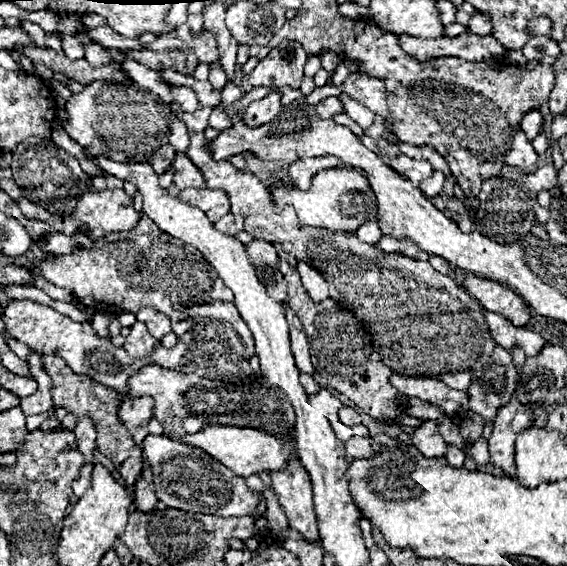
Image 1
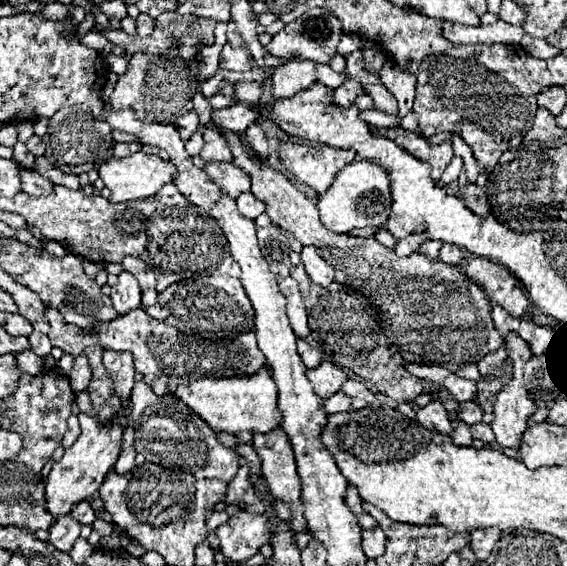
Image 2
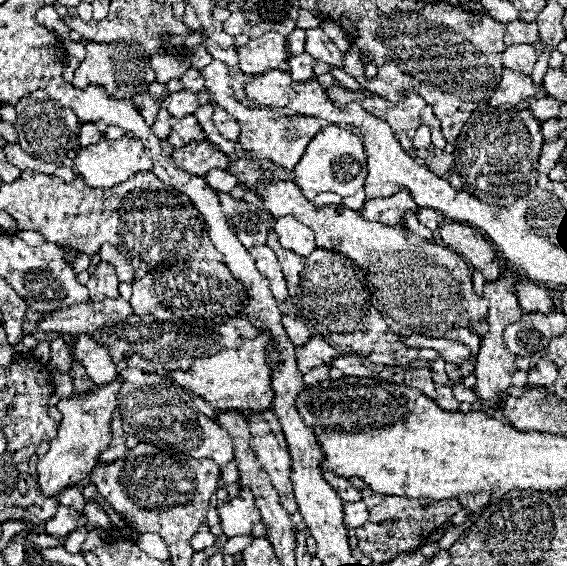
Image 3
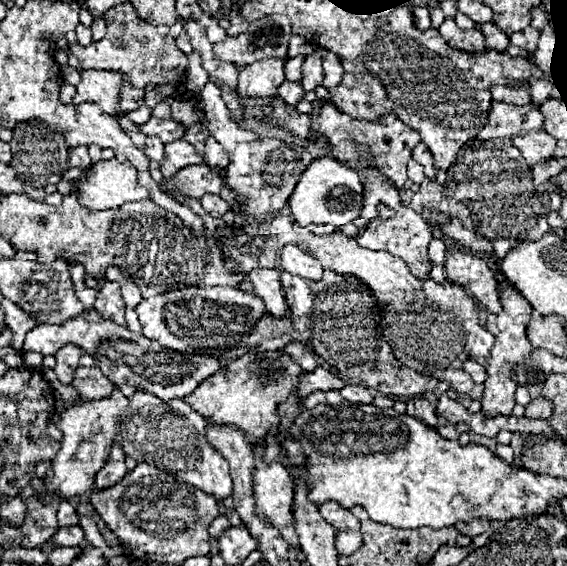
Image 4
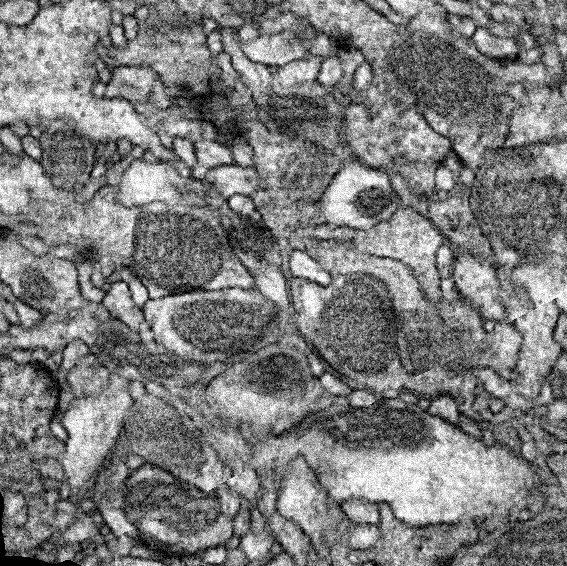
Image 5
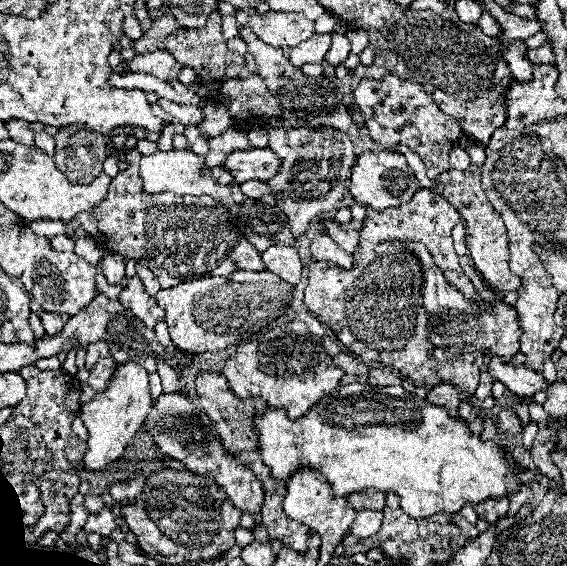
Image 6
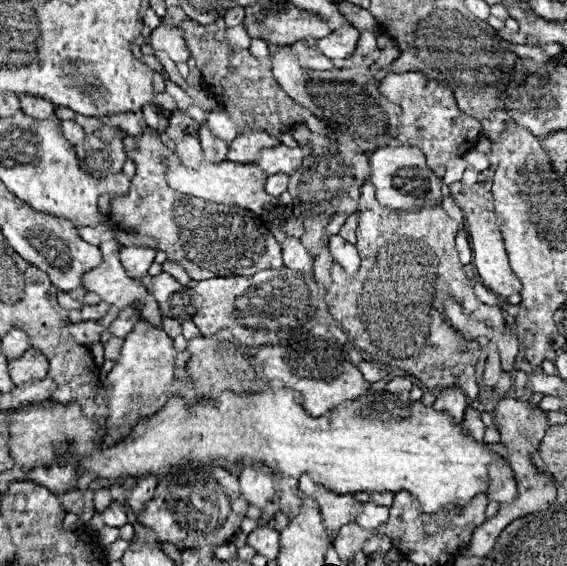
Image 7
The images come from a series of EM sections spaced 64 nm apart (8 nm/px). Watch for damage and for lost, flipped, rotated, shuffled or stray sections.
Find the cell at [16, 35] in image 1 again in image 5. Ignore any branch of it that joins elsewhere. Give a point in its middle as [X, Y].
[20, 13]

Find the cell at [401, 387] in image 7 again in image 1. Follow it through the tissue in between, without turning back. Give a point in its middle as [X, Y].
[348, 416]

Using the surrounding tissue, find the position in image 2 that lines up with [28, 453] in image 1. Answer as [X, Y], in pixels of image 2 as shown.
[20, 399]

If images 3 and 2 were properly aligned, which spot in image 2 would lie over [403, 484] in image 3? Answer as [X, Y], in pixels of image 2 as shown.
[418, 513]

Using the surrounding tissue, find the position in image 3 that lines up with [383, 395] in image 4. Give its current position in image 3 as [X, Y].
[381, 365]

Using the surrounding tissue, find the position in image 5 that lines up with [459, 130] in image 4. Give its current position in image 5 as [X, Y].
[489, 137]

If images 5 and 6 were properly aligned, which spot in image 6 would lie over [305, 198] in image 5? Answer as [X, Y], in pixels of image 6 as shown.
[326, 181]

